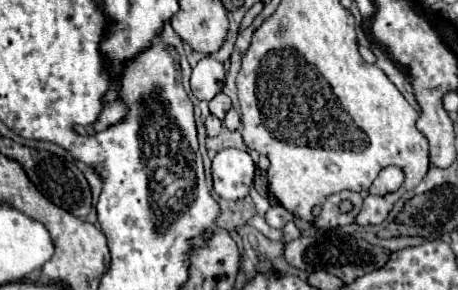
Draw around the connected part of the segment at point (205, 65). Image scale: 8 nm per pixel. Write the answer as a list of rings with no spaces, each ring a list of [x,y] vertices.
[[[204,57],[202,61],[198,61],[198,65],[192,69],[190,85],[192,85],[192,93],[198,99],[204,99],[204,101],[214,99],[214,95],[220,93],[224,87],[222,63],[214,61],[212,57]]]

